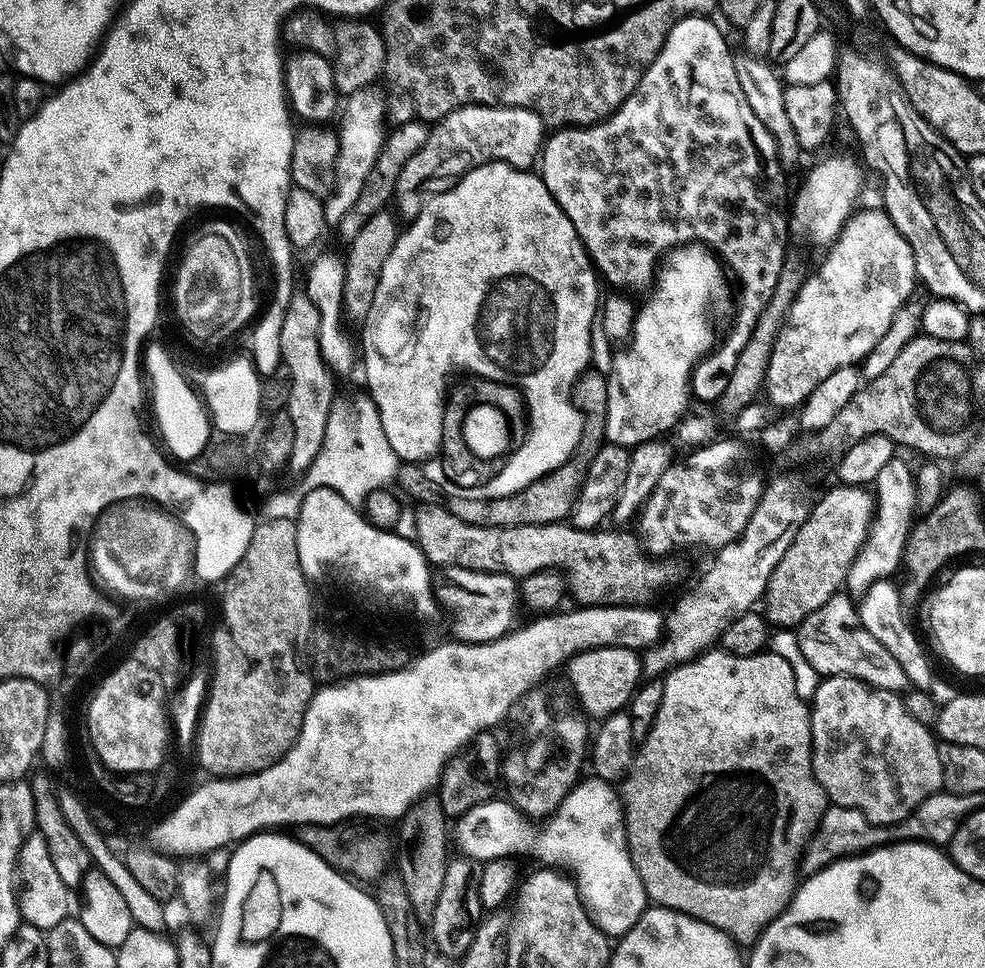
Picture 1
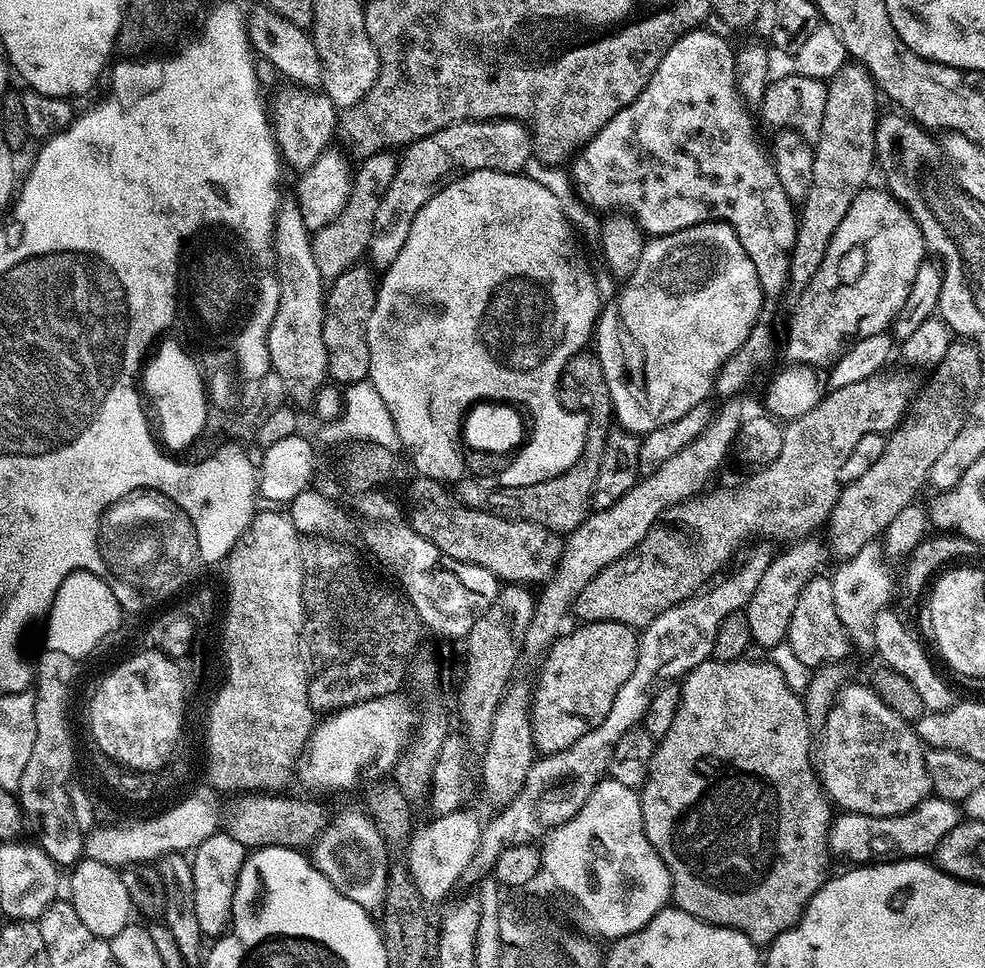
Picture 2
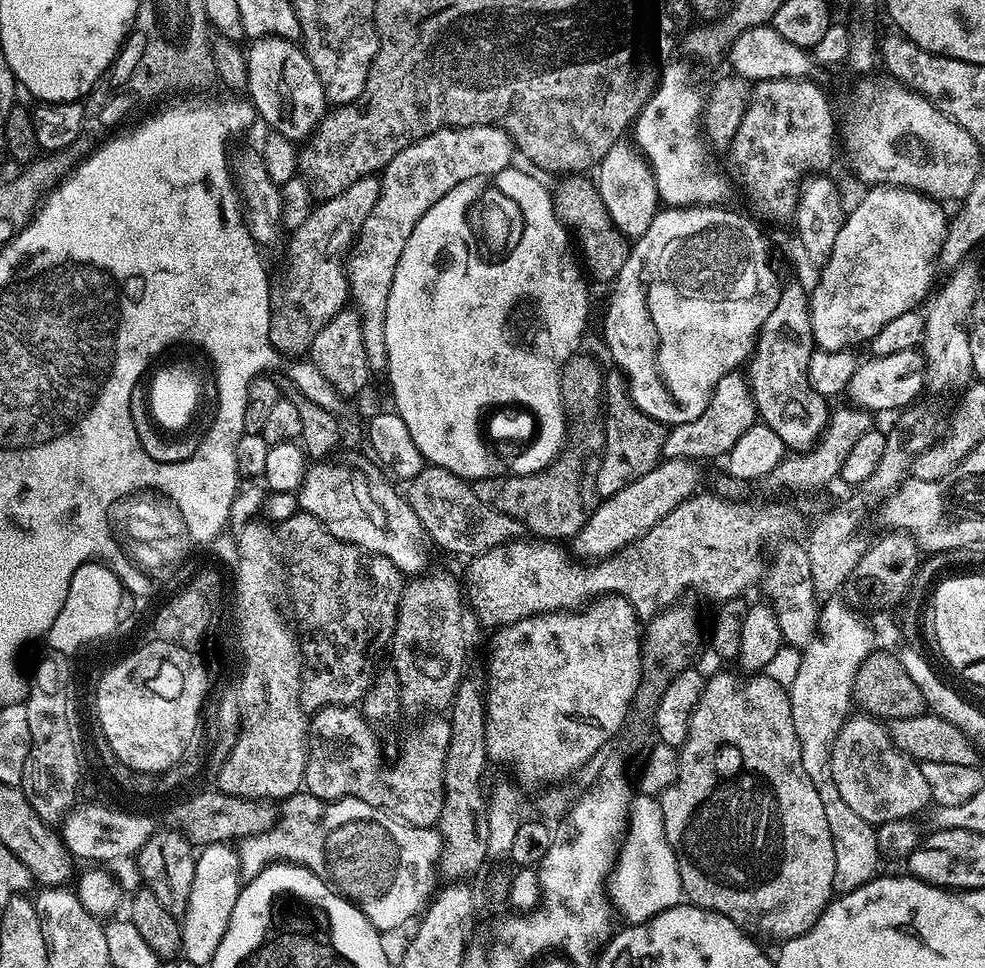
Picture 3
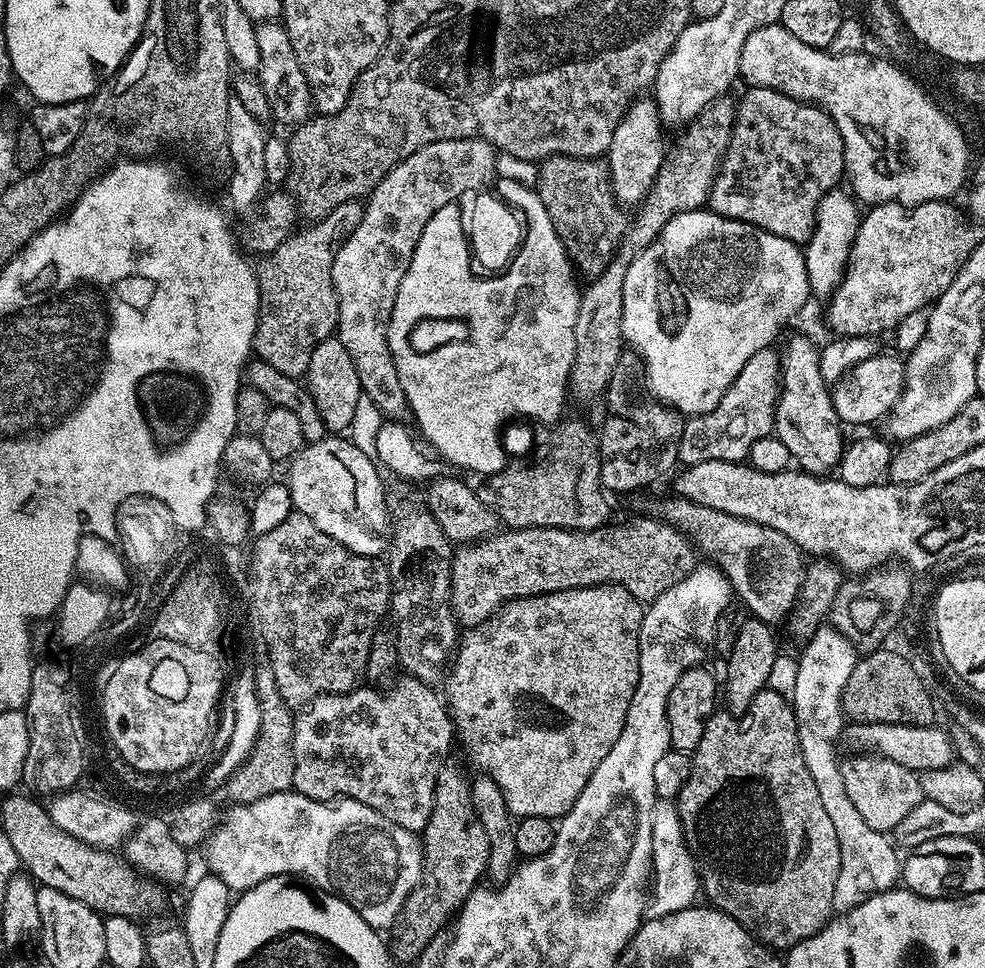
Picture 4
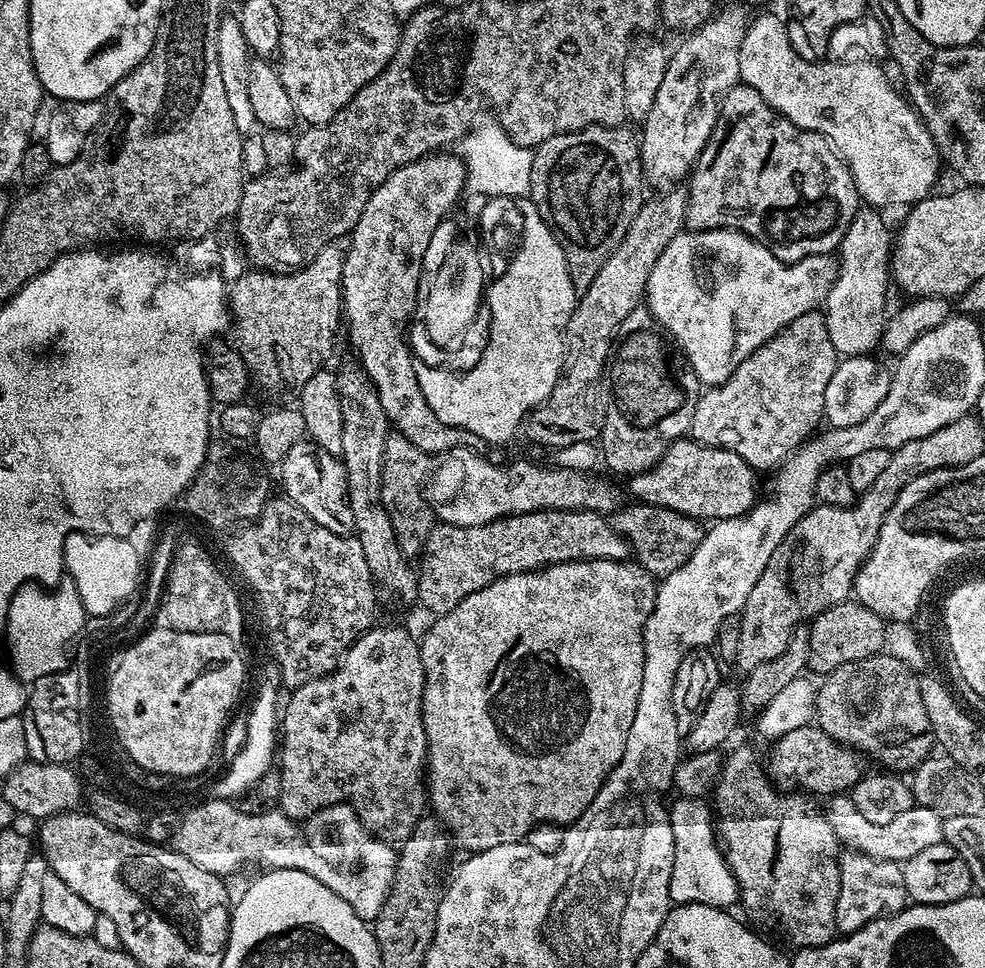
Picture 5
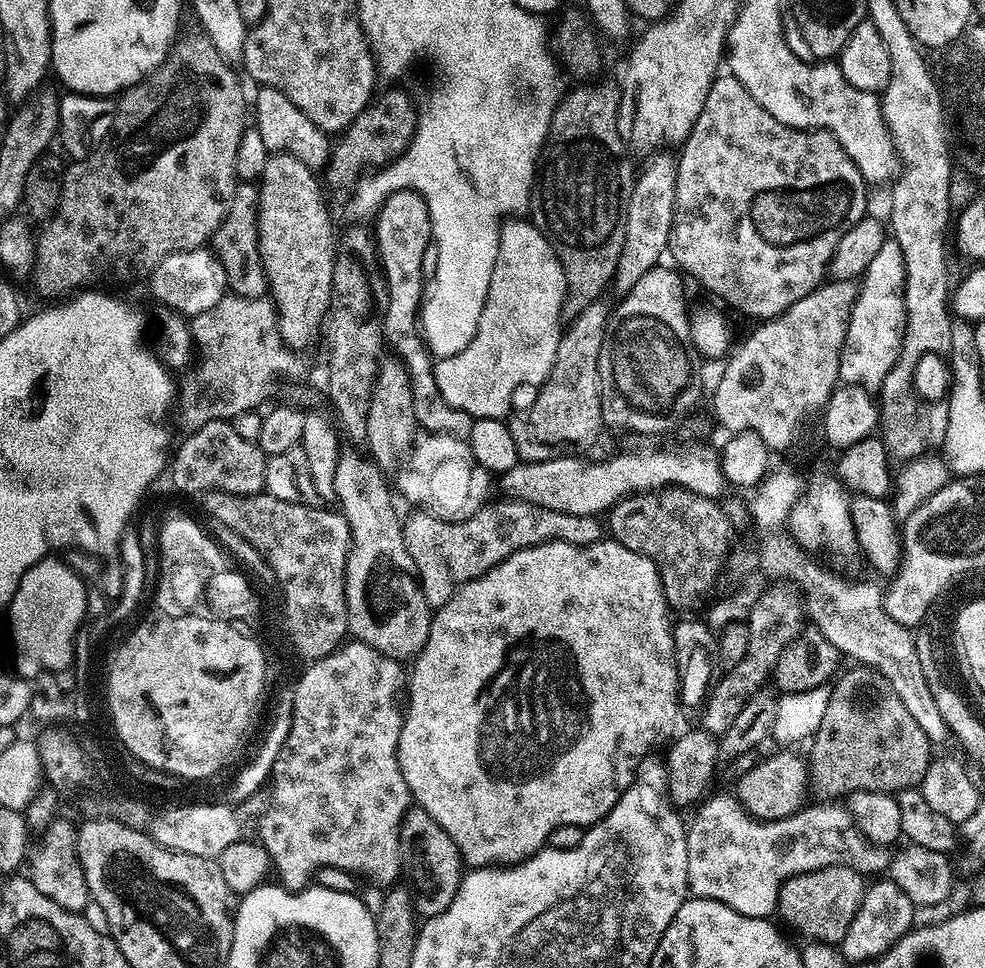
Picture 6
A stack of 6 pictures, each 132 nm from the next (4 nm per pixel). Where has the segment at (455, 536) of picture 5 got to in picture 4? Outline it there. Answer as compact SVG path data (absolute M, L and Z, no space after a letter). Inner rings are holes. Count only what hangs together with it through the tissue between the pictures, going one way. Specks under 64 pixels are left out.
M656 518L636 520L633 524L609 523L602 528L575 532L569 528L508 528L489 534L483 539L455 549L452 558L452 615L461 629L476 628L500 611L510 600L524 596L541 596L547 592L561 592L571 588L589 588L594 584L629 583L628 576L636 581L630 584L636 599L651 602L670 590L694 567L694 549L676 528Z

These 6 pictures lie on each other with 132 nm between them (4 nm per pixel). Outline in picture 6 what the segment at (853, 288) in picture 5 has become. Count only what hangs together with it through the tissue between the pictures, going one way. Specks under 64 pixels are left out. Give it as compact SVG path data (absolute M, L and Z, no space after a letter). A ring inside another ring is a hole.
M885 238L878 254L866 266L864 275L858 284L856 300L853 302L852 313L849 316L848 329L845 332L845 342L841 350L839 379L845 384L859 384L869 390L879 389L883 378L900 353L900 340L904 336L904 263L902 250L898 242Z

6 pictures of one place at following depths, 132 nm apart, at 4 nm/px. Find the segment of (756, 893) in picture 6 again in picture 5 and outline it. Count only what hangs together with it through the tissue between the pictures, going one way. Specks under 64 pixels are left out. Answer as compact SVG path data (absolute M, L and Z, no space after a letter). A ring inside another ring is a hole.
M841 794L831 797L832 816L830 823L837 841L849 849L866 854L875 860L885 860L903 865L904 861L914 858L914 854L919 854L929 846L938 846L944 843L942 826L944 817L934 810L913 806L910 810L896 815L890 822L870 822L861 812L858 806L854 806L851 795ZM676 798L670 804L668 821L674 830L674 870L670 870L670 901L678 904L705 904L711 908L731 909L738 900L738 885L732 869L728 867L725 853L716 845L717 833L714 831L714 812L711 807L704 805L703 799Z

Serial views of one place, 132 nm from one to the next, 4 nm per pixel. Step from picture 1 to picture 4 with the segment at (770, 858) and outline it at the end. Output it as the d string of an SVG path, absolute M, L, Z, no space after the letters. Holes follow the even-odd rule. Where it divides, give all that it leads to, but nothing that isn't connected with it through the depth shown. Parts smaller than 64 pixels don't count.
M765 690L756 695L754 702L740 716L731 715L724 710L717 711L706 722L704 733L702 734L702 742L698 742L695 752L691 753L690 761L689 777L686 778L685 785L682 786L679 797L675 801L675 806L680 815L680 825L684 831L684 840L688 843L690 851L694 853L694 859L698 865L703 895L708 895L707 903L711 907L717 908L720 912L726 913L730 918L737 920L761 944L772 950L780 950L776 948L787 950L794 947L798 942L809 940L812 936L817 936L824 929L825 924L833 919L834 916L832 903L834 902L834 886L838 883L840 851L838 850L838 834L834 834L834 822L830 822L830 817L826 815L826 809L822 806L822 798L818 798L818 786L814 786L814 778L810 778L810 770L806 770L806 762L802 758L800 739L796 729L796 719L792 713L789 697L783 692ZM732 820L744 820L744 840L736 840L733 844ZM787 824L789 824L788 832L790 835L800 836L800 844L792 836L786 837L784 844L780 840L776 840L771 844L768 841L768 835L772 831L782 831ZM796 855L800 855L797 860L795 860ZM771 856L772 864L768 861ZM784 864L788 868L793 867L792 872L784 872Z

